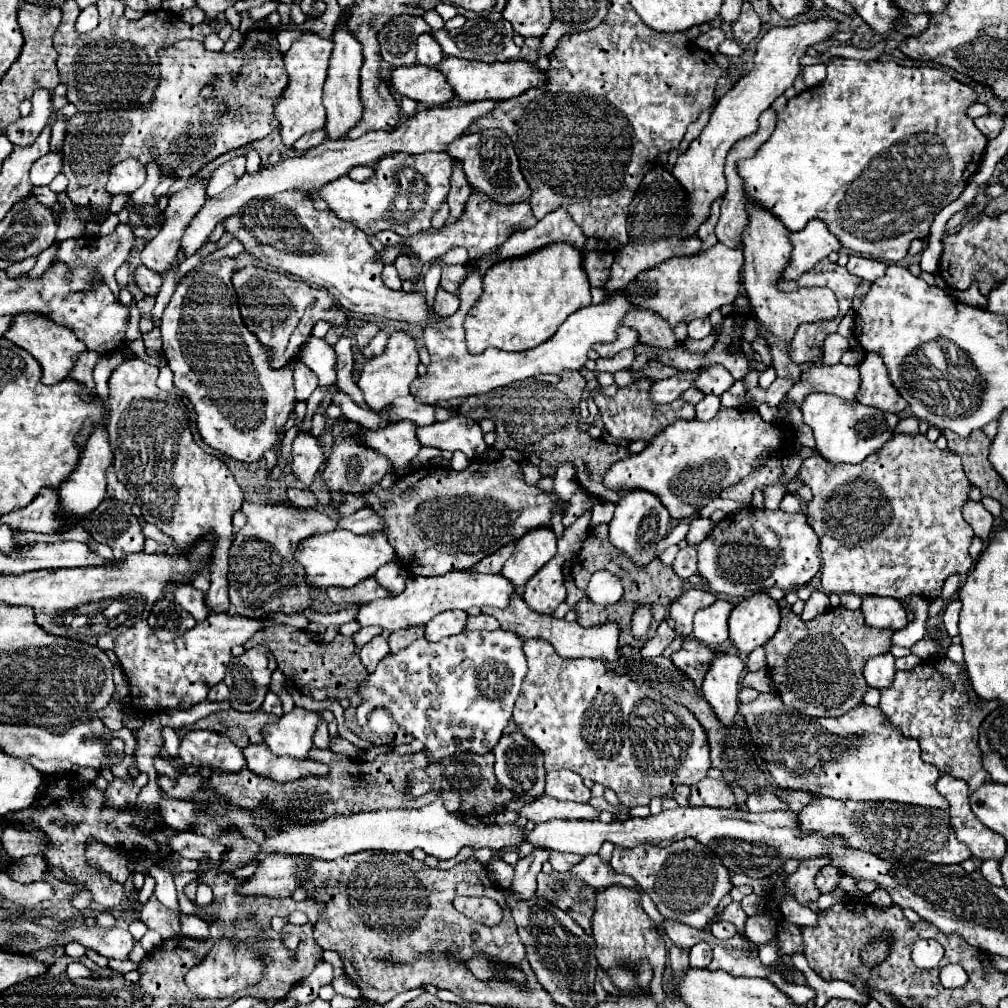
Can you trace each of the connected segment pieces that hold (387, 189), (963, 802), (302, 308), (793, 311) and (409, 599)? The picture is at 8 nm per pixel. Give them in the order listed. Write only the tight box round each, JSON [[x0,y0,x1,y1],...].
[[318,153,452,237],[936,775,1006,859],[232,265,348,369],[744,205,838,377],[356,569,516,631]]

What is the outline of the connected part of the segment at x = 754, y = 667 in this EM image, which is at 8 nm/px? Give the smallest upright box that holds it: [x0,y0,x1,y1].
[746,647,766,671]

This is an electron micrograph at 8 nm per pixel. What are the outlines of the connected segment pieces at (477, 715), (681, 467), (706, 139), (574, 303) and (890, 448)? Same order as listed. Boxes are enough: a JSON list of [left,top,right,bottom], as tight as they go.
[[356,631,526,761],[604,407,790,519],[672,15,838,237],[464,245,592,353],[800,435,974,599]]

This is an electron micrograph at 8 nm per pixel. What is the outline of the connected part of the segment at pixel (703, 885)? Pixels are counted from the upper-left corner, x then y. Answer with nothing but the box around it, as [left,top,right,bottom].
[612,839,732,929]

